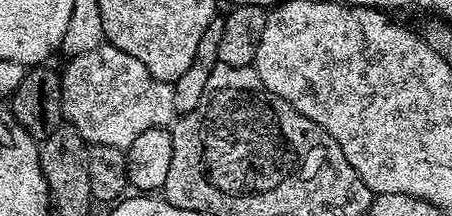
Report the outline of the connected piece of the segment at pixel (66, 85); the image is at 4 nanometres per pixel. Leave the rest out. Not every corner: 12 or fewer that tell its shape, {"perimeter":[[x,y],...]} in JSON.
{"perimeter":[[114,45],[60,75],[63,116],[124,151],[175,120],[173,86]]}

